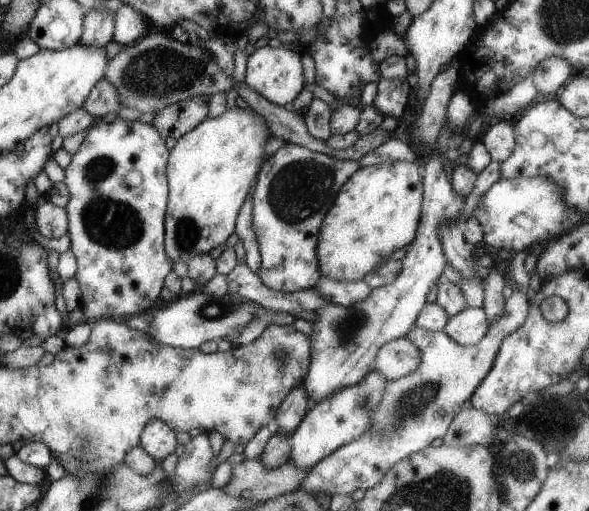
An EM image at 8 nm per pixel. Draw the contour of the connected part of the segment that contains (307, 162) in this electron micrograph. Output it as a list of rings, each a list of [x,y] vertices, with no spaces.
[[[281,143],[273,156],[266,158],[258,173],[253,190],[253,227],[260,251],[258,276],[269,289],[295,293],[311,289],[320,280],[318,244],[323,220],[333,207],[343,184],[361,167],[357,161],[343,161],[328,155],[316,154],[295,143]]]

